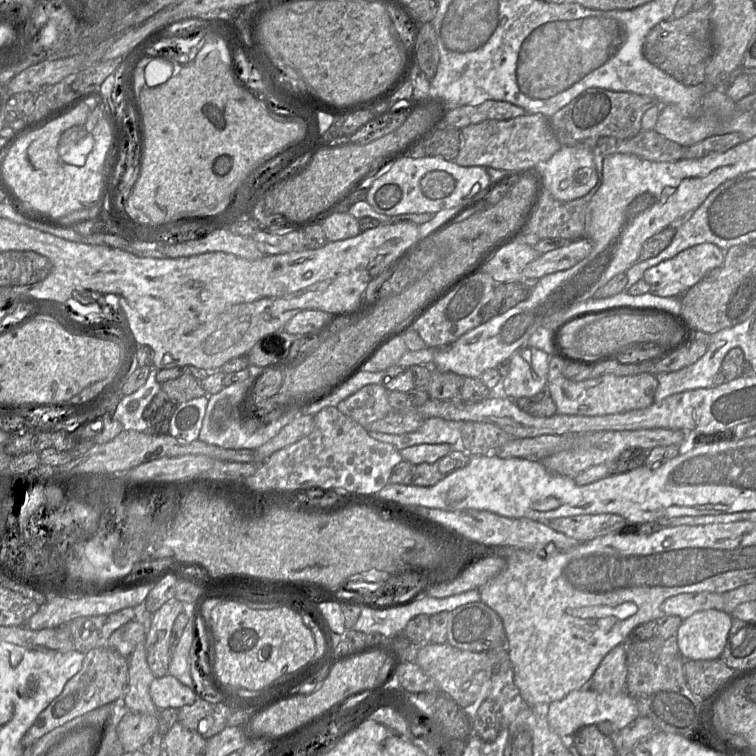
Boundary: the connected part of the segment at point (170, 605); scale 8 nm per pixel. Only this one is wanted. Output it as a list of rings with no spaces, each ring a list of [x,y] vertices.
[[[173,598],[153,614],[145,648],[148,666],[156,678],[168,674],[171,632],[177,616],[183,610],[184,603]]]

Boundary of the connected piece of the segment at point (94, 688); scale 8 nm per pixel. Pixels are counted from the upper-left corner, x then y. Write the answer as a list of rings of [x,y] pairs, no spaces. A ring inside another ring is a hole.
[[[109,647],[85,654],[80,671],[66,683],[63,691],[36,718],[22,738],[24,748],[31,747],[45,734],[68,721],[124,697],[128,689],[128,659]]]

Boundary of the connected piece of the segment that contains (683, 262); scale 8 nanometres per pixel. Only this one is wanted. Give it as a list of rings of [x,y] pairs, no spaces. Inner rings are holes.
[[[703,243],[687,248],[671,259],[648,268],[643,279],[650,285],[650,293],[660,297],[681,297],[689,288],[704,278],[711,270],[721,266],[725,251],[712,243]]]

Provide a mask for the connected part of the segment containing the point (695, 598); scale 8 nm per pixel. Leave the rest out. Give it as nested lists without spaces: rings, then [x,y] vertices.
[[[713,592],[682,593],[669,597],[662,604],[665,615],[679,616],[682,620],[698,611],[724,609],[722,594]]]

